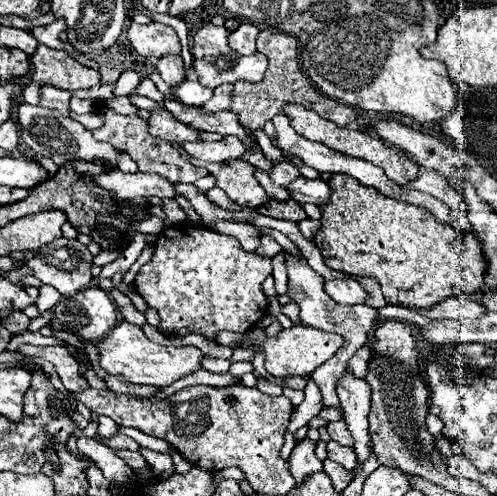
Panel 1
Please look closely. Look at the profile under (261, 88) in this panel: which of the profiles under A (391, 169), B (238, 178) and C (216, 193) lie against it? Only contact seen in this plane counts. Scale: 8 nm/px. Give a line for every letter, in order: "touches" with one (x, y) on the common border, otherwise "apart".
A: touches (312, 109)
B: apart
C: apart

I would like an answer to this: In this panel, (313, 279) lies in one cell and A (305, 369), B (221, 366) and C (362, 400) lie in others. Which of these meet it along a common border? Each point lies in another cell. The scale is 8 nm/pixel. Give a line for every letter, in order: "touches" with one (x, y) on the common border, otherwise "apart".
A: touches (325, 331)
B: apart
C: touches (335, 388)

